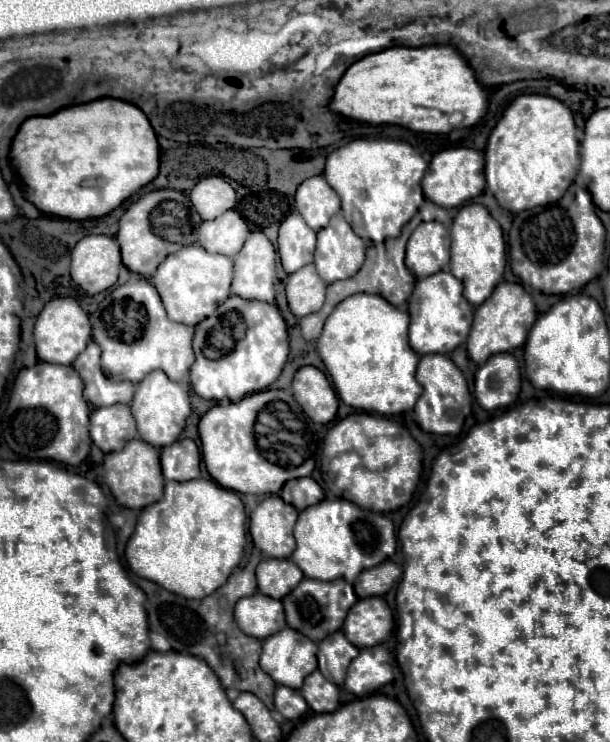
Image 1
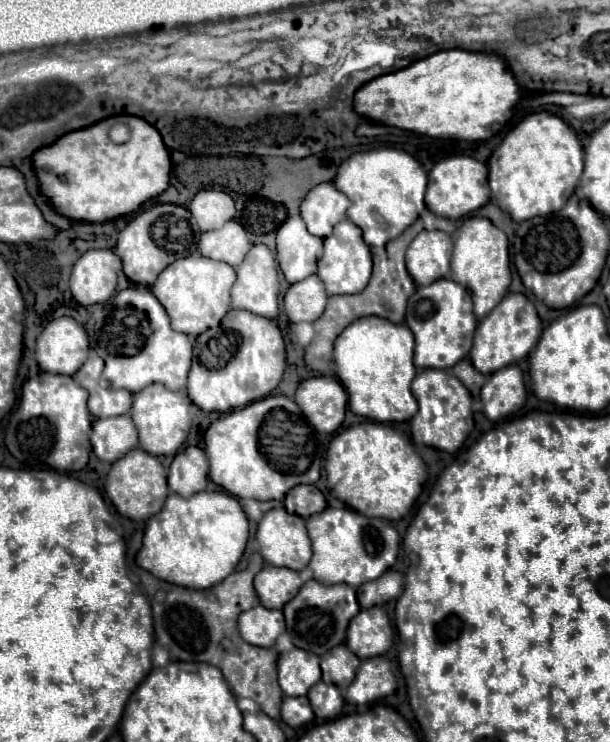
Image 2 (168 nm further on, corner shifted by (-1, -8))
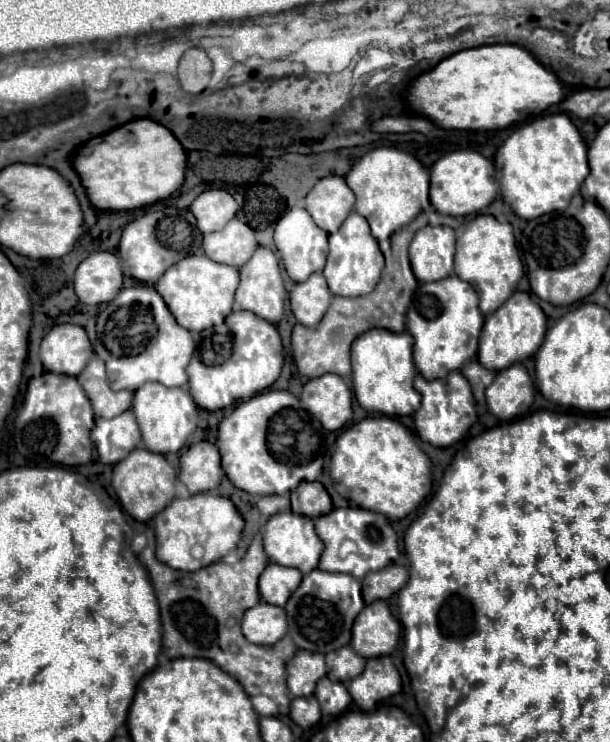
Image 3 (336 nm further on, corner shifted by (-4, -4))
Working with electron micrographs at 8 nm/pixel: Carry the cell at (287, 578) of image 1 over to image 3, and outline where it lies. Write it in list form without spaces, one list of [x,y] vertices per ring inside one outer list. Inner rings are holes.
[[[269,564],[259,576],[259,594],[263,602],[285,606],[291,592],[299,588],[303,574],[297,568],[285,568],[279,564]]]

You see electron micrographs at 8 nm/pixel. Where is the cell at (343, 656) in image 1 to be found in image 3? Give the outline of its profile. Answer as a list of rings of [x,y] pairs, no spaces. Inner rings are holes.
[[[343,646],[335,652],[325,654],[325,660],[329,674],[339,682],[351,682],[365,668],[363,656],[359,656],[351,646]]]

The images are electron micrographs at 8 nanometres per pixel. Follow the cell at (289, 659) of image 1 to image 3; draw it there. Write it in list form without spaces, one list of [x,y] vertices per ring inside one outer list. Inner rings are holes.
[[[297,650],[287,662],[287,688],[291,696],[311,696],[317,680],[325,674],[327,666],[323,654]]]

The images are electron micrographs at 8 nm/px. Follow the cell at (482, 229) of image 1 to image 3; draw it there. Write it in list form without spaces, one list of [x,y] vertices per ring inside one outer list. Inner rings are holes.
[[[479,214],[469,220],[457,234],[455,274],[475,288],[479,308],[485,316],[495,312],[513,294],[519,278],[523,276],[523,264],[515,246],[511,224],[501,224],[489,214]]]

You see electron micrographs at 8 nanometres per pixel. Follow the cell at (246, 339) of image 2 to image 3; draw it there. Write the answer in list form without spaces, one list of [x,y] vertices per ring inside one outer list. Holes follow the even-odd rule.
[[[239,310],[225,318],[225,326],[229,334],[223,340],[217,338],[217,344],[201,332],[199,346],[187,366],[189,392],[197,406],[209,412],[227,408],[237,400],[249,400],[253,394],[269,388],[279,378],[283,366],[283,344],[271,322]]]

